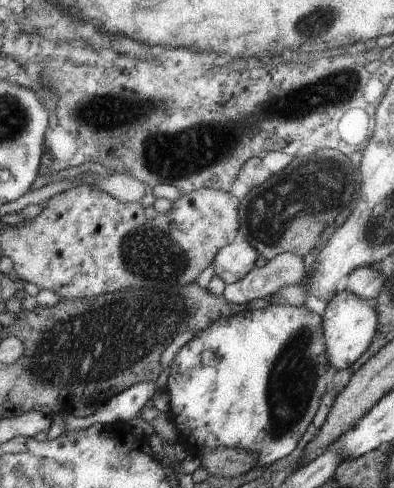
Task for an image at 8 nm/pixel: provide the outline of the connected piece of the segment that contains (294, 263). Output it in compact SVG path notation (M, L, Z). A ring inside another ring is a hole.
M280 253L274 259L267 260L264 266L254 266L240 280L225 285L221 295L229 303L247 304L254 298L269 297L289 284L302 286L306 276L301 256Z

